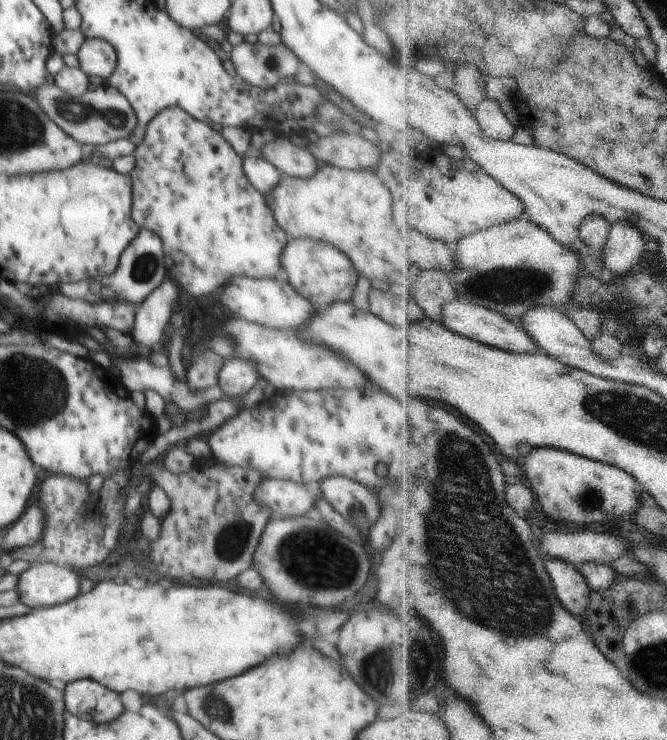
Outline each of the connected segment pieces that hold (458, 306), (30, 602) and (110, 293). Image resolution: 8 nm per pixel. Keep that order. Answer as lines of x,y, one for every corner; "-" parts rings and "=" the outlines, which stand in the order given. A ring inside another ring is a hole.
456,298
454,302
444,306
444,318
440,320
446,328
451,328
452,332
472,338
476,342
482,342
492,346
492,348
501,348
506,352
516,354
536,354
540,351
540,346
536,340
532,340
532,336
528,336
528,330
522,328
522,323
515,321
500,312
494,312
483,306
476,306
470,302
464,302
460,298
=
40,562
19,574
15,591
19,602
32,609
49,607
76,598
81,592
80,576
74,568
=
142,228
140,234
136,236
136,240
122,252
120,258
120,266
116,268
116,272
112,276
104,276
92,282
94,288
94,296
88,298
90,302
102,300
102,298
124,298
130,302
142,302
142,298
146,298
154,288
158,288
164,280
166,268
164,268
164,252
162,252
162,240
160,236
156,236
154,232

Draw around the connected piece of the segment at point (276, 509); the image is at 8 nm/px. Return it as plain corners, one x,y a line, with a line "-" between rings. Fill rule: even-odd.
263,478
254,492
254,500
268,508
270,519
304,516
316,504
316,486
294,480

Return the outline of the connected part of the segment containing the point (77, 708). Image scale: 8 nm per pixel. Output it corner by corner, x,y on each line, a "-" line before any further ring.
93,680
71,682
63,693
65,710
94,724
110,724
124,712
120,694

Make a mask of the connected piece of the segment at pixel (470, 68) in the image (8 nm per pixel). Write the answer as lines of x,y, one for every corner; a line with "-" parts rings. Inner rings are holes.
472,63
455,68
455,71
455,91
468,104
468,108
471,108
472,112
476,112
479,107
478,104
486,98
488,78
480,72
478,66
474,66

